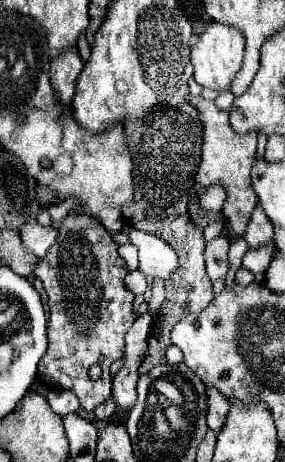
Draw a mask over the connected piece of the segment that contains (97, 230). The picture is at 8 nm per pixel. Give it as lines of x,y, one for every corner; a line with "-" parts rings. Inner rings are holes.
68,214
58,230
58,240
50,248
46,256
52,278
44,280
44,290
48,294
50,318
48,318
48,350
38,364
38,376
50,386
72,390
84,410
94,410
96,406
104,404
112,396
112,376
110,364
124,356
124,336
132,326
134,312
132,312
132,292
126,290
124,278
128,274
124,260
118,254
118,244
106,232
106,228
86,214
-
98,364
102,368
102,376
98,380
90,380
88,366

